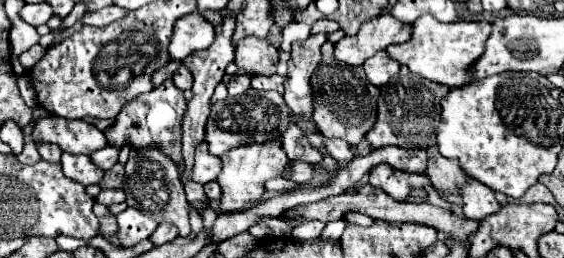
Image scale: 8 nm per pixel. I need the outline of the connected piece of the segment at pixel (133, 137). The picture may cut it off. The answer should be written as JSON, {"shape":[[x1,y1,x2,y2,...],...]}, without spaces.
{"shape":[[173,81,161,83,151,93,145,93,141,97,135,97,123,111,115,117,115,123,107,127,103,133,107,137,107,143,115,149,123,149,129,145,131,149,159,149,163,151,173,163,181,161,181,121,187,113,187,99,183,93,173,85]]}

